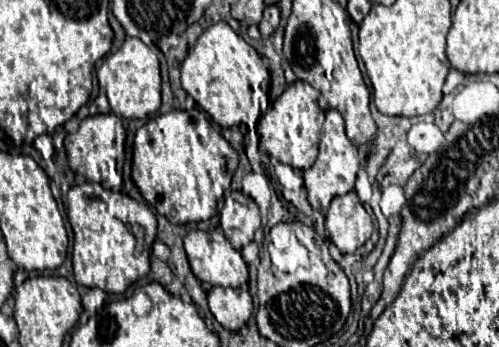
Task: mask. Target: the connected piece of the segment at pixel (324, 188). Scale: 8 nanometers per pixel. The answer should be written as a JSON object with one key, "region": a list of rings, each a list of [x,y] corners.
{"region":[[[328,110],[326,112],[322,140],[320,140],[320,154],[318,154],[314,166],[304,172],[304,186],[306,186],[306,192],[308,192],[310,206],[314,210],[326,214],[326,210],[328,210],[328,206],[330,206],[334,196],[346,194],[346,192],[350,192],[354,188],[358,168],[360,168],[358,150],[344,134],[344,120],[342,120],[342,116],[336,110]]]}

